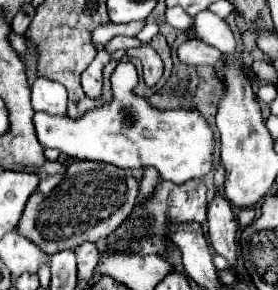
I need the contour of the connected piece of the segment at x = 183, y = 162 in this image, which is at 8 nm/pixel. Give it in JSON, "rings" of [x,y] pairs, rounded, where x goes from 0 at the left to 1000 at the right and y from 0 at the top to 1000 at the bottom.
{"rings":[[[439,210],[403,252],[410,348],[381,369],[317,383],[295,410],[187,403],[173,390],[122,390],[122,438],[151,507],[194,507],[266,548],[374,555],[439,583],[561,576],[583,617],[619,631],[669,631],[748,603],[770,583],[770,459],[741,410],[705,383],[568,383],[525,341],[475,321],[496,286],[489,231]]]}

